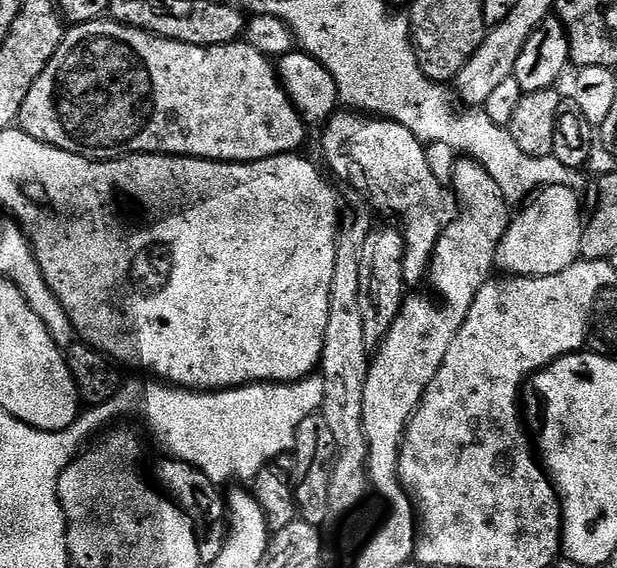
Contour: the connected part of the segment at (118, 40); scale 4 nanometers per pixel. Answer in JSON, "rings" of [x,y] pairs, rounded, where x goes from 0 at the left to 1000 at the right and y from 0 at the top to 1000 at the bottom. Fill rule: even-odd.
{"rings":[[[186,35],[169,37],[118,44],[105,58],[104,69],[91,79],[84,104],[71,114],[71,123],[37,167],[29,187],[29,222],[47,243],[151,282],[186,282],[217,271],[276,271],[287,278],[327,278],[332,285],[417,285],[488,262],[485,257],[493,250],[496,217],[485,199],[470,192],[442,111],[412,85],[405,85],[400,72],[384,70],[368,81],[310,81],[279,74],[274,67],[256,67],[233,58],[232,53],[216,53],[212,46],[198,46]]]}

